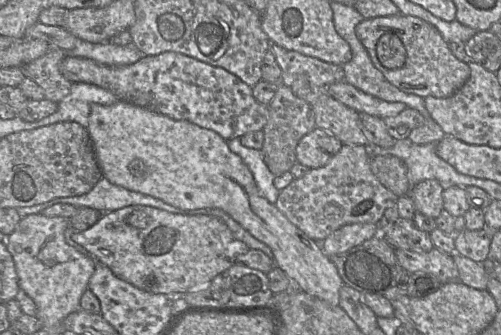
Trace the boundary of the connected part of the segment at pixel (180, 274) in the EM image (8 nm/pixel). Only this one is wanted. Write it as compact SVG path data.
M131 205L103 213L101 219L89 229L82 232L74 231L71 240L83 246L118 278L153 294L187 293L195 285L208 287L216 276L235 264L239 255L250 250L215 216L175 214L145 205Z

